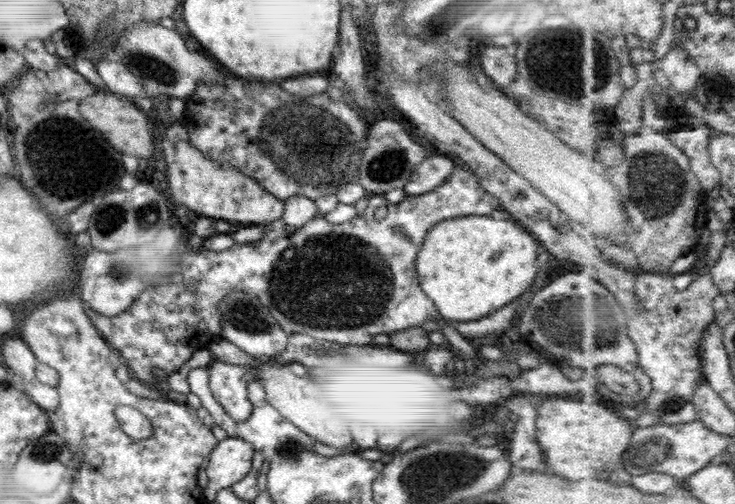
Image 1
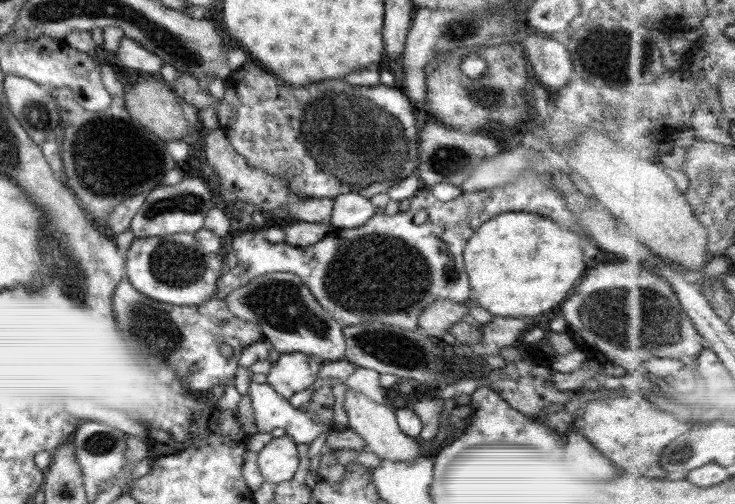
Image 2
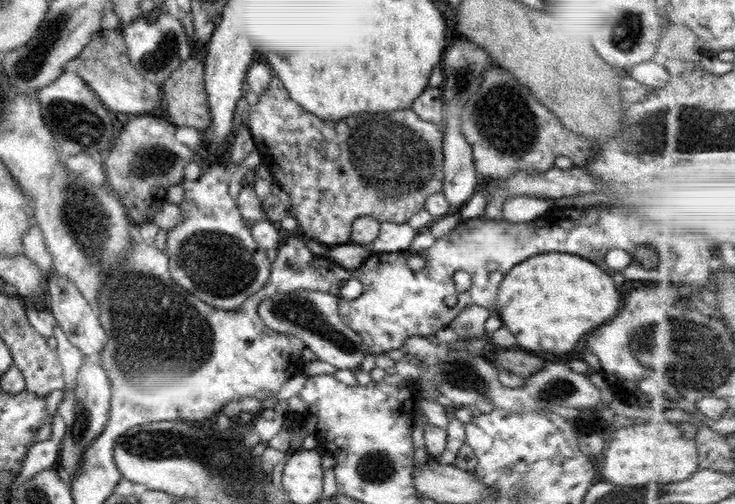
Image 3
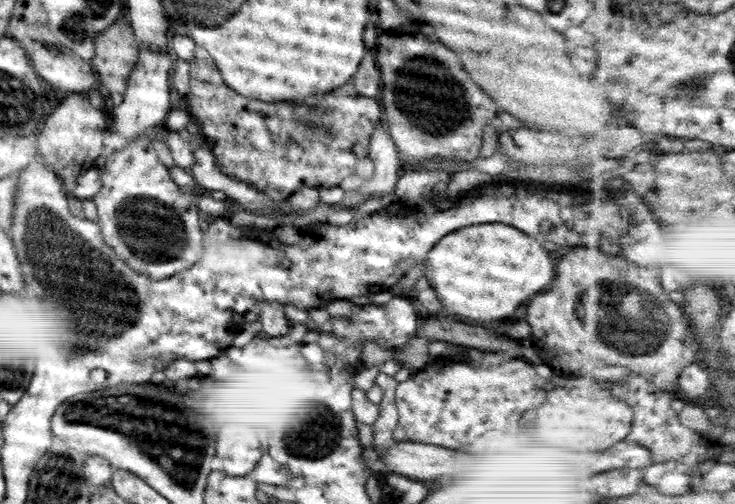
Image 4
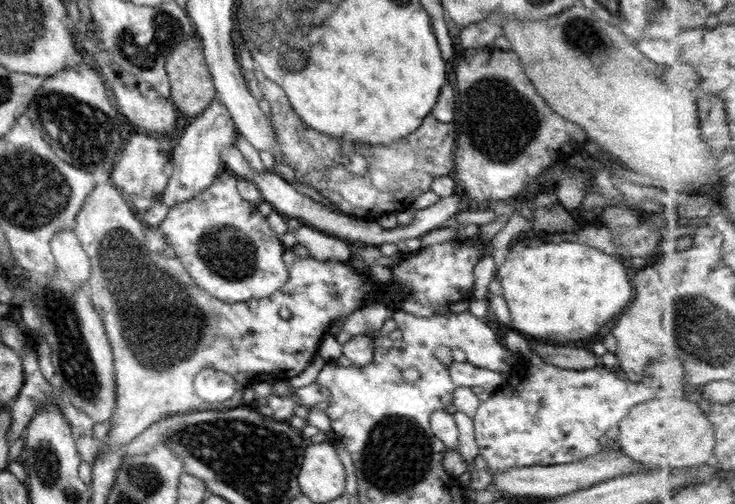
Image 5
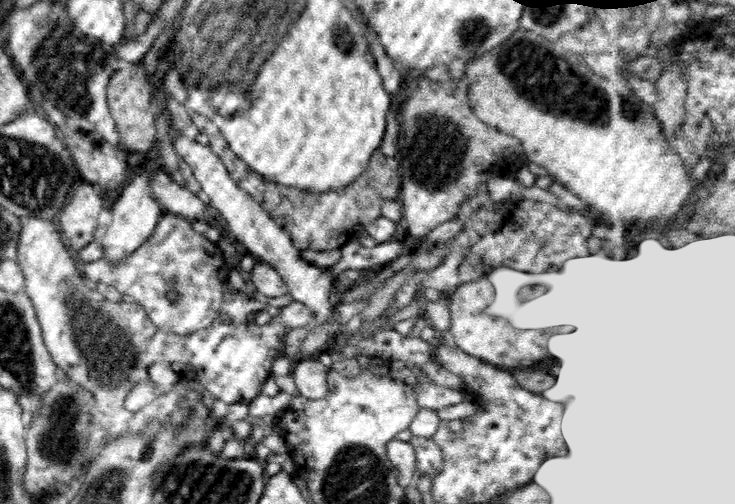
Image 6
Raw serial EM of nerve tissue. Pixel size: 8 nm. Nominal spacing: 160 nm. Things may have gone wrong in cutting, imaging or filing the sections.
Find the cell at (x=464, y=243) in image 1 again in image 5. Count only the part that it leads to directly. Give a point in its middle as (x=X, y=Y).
(x=567, y=289)

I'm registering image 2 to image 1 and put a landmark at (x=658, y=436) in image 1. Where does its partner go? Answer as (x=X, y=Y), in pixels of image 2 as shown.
(x=704, y=430)

